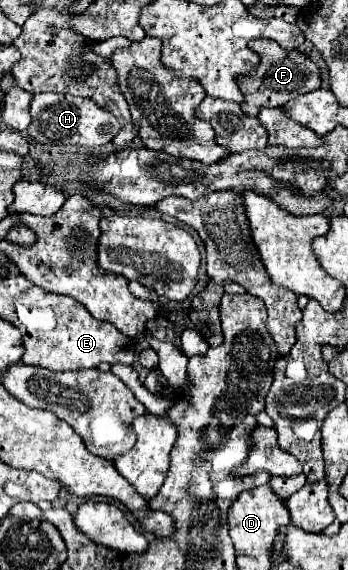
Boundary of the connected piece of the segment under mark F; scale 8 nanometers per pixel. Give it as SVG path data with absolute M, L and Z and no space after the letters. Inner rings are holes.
M253 39L251 41L251 51L255 51L261 57L261 63L257 67L253 67L249 73L239 75L237 83L241 93L247 97L247 101L251 101L251 97L255 97L259 93L259 105L257 107L281 107L287 101L295 99L297 95L309 93L319 89L321 85L321 77L319 77L319 69L317 65L303 53L299 53L297 49L293 51L285 51L279 47L279 43L271 41L271 39Z

